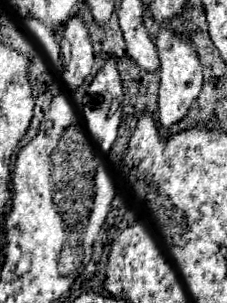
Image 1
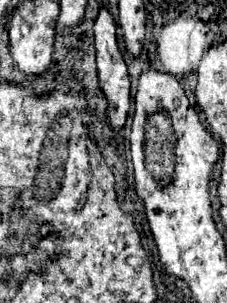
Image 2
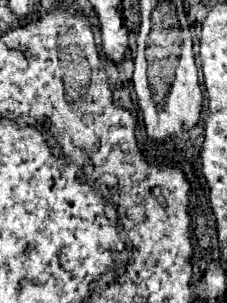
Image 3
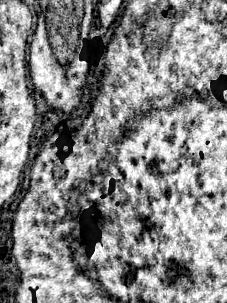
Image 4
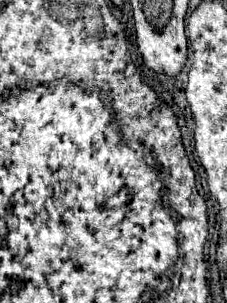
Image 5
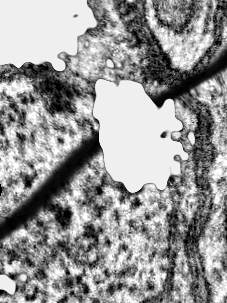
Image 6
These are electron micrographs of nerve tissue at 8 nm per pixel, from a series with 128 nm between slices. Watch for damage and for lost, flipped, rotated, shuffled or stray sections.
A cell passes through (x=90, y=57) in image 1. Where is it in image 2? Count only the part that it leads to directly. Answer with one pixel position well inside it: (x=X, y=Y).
(x=132, y=11)

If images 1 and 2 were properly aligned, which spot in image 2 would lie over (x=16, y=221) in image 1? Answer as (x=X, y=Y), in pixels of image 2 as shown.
(x=222, y=226)

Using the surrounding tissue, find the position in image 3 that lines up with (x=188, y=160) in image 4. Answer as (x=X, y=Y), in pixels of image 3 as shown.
(x=38, y=159)

